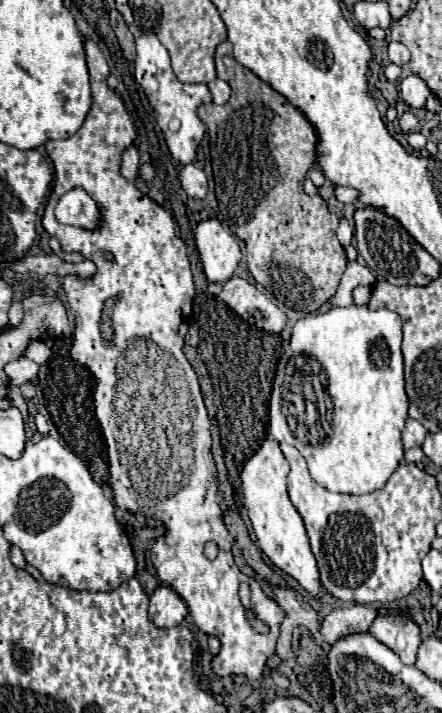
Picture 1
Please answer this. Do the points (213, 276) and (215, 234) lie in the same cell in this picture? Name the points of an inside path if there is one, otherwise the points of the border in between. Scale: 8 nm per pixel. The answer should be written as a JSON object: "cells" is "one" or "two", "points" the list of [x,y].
{"cells":"one","points":[[208,255]]}

